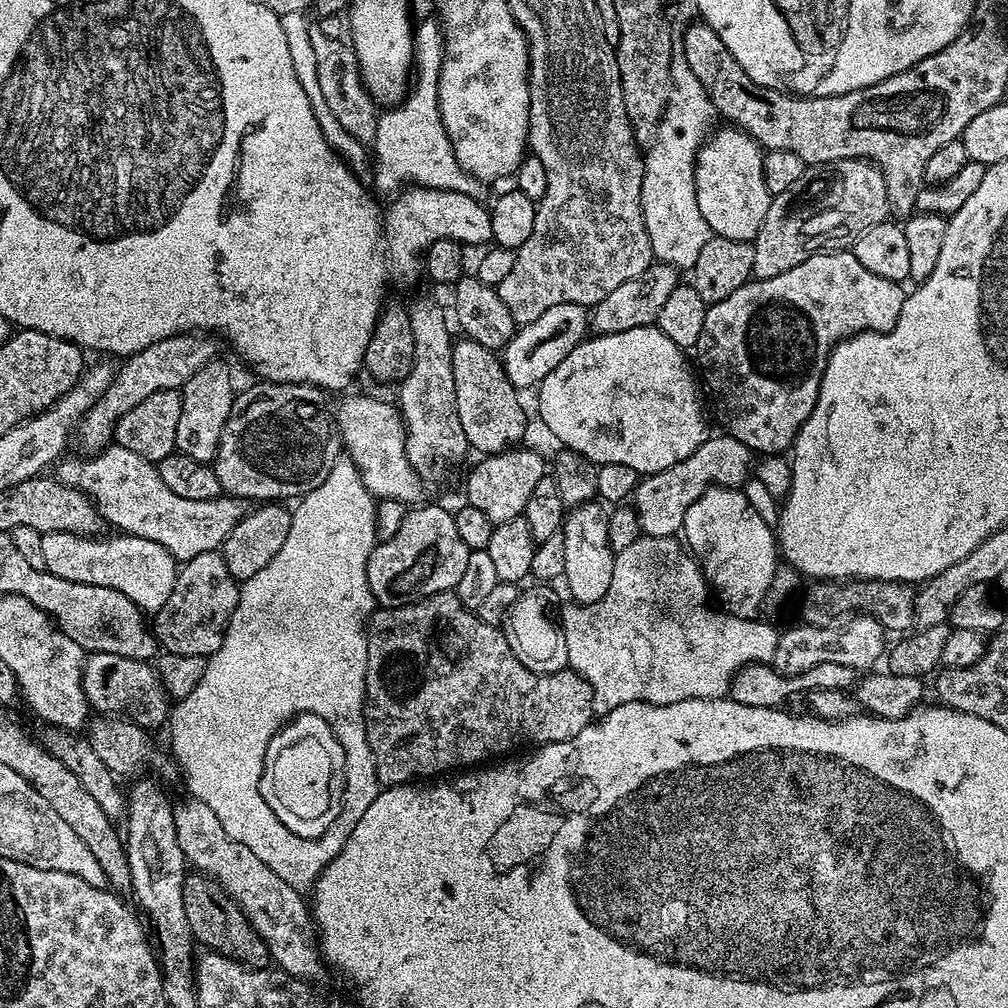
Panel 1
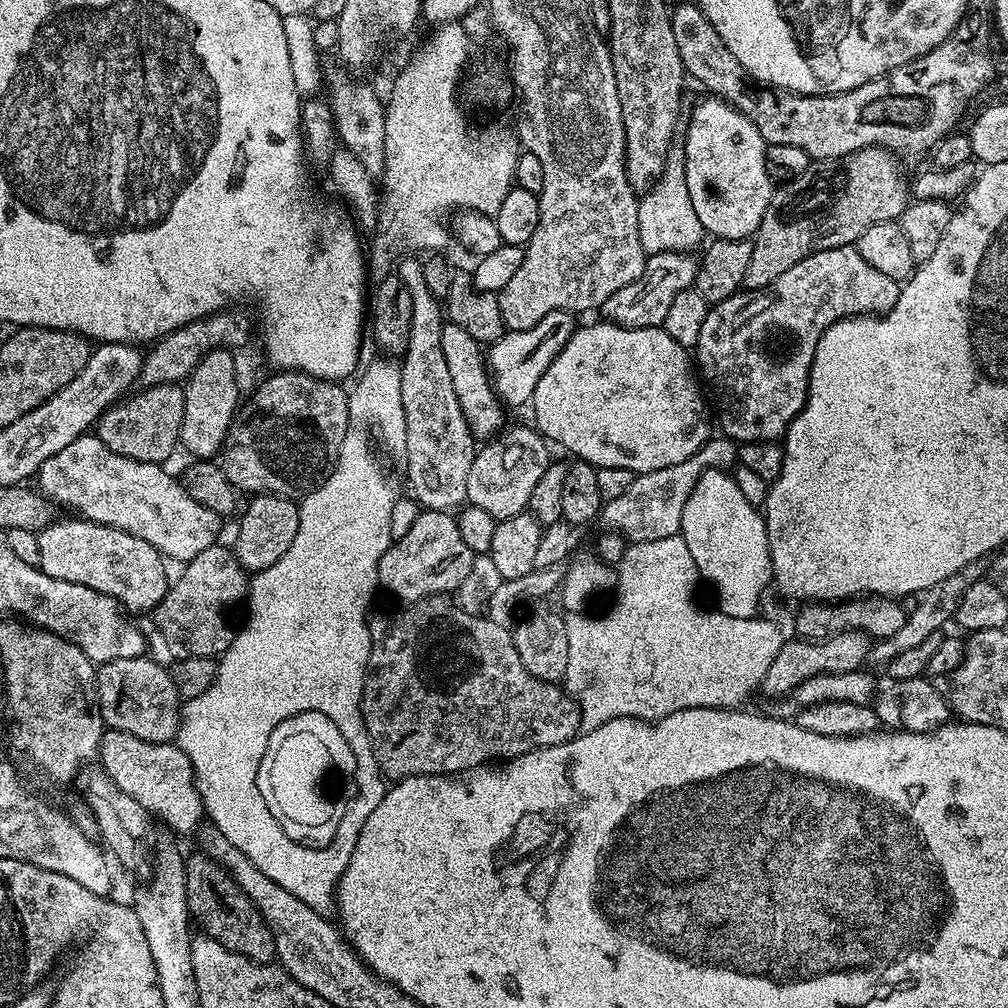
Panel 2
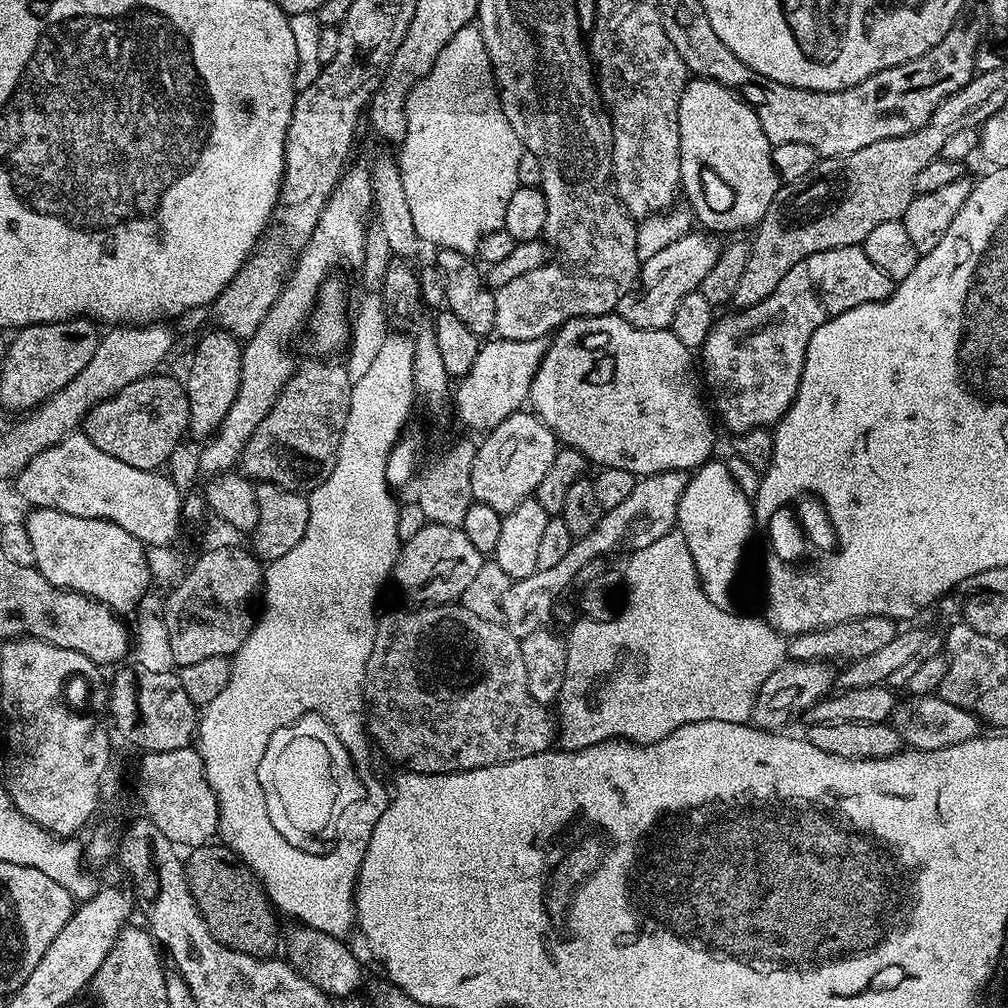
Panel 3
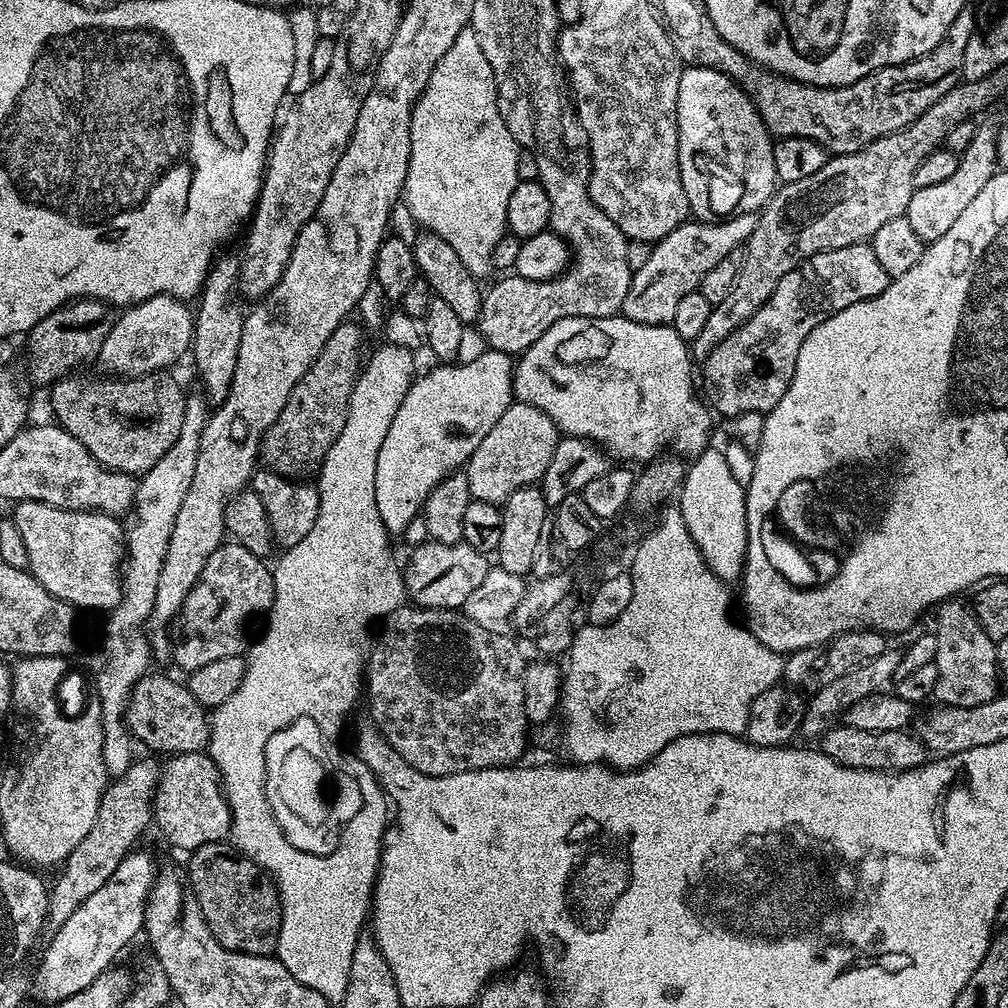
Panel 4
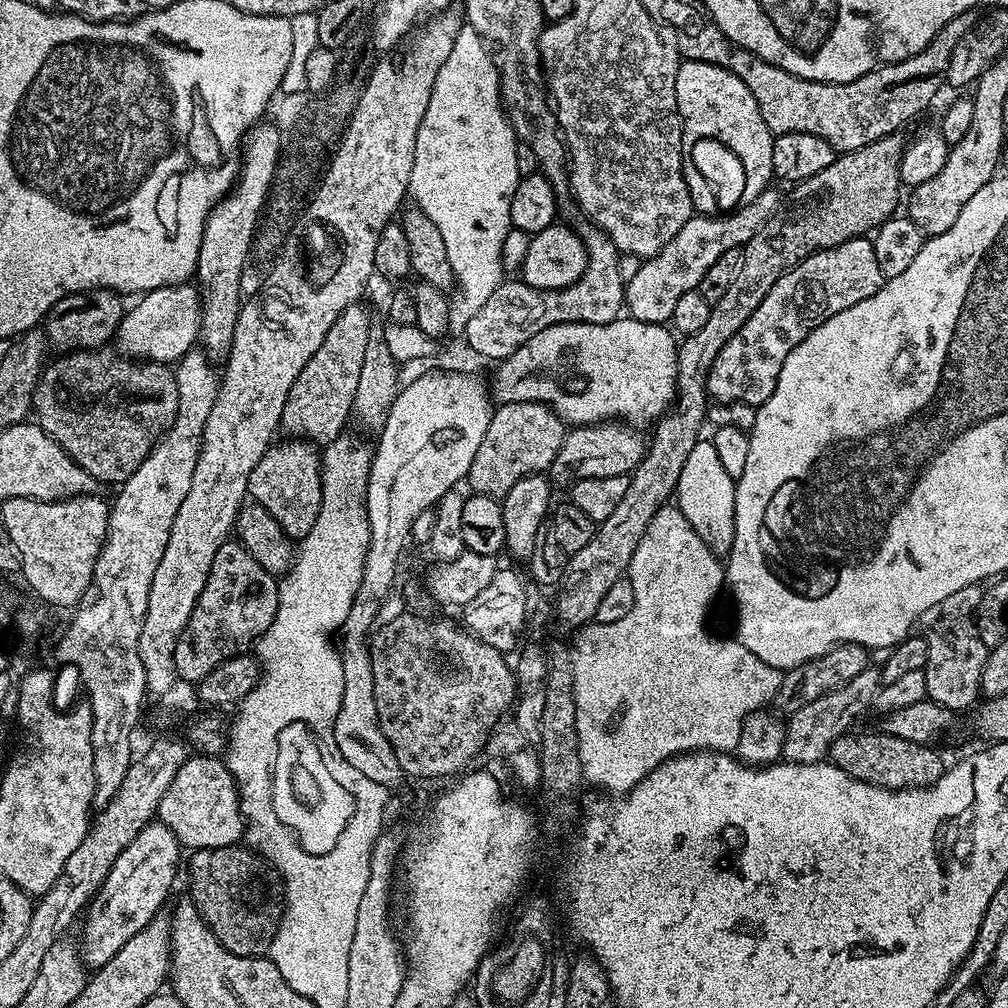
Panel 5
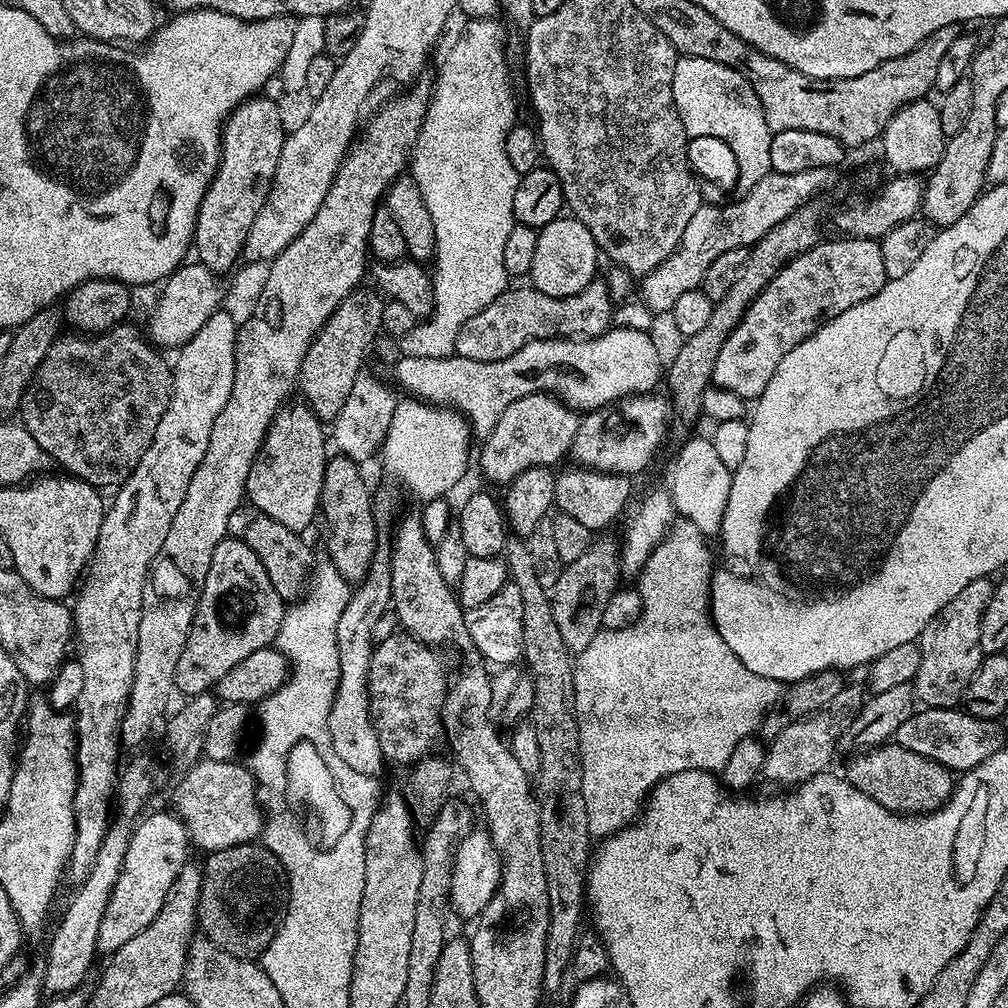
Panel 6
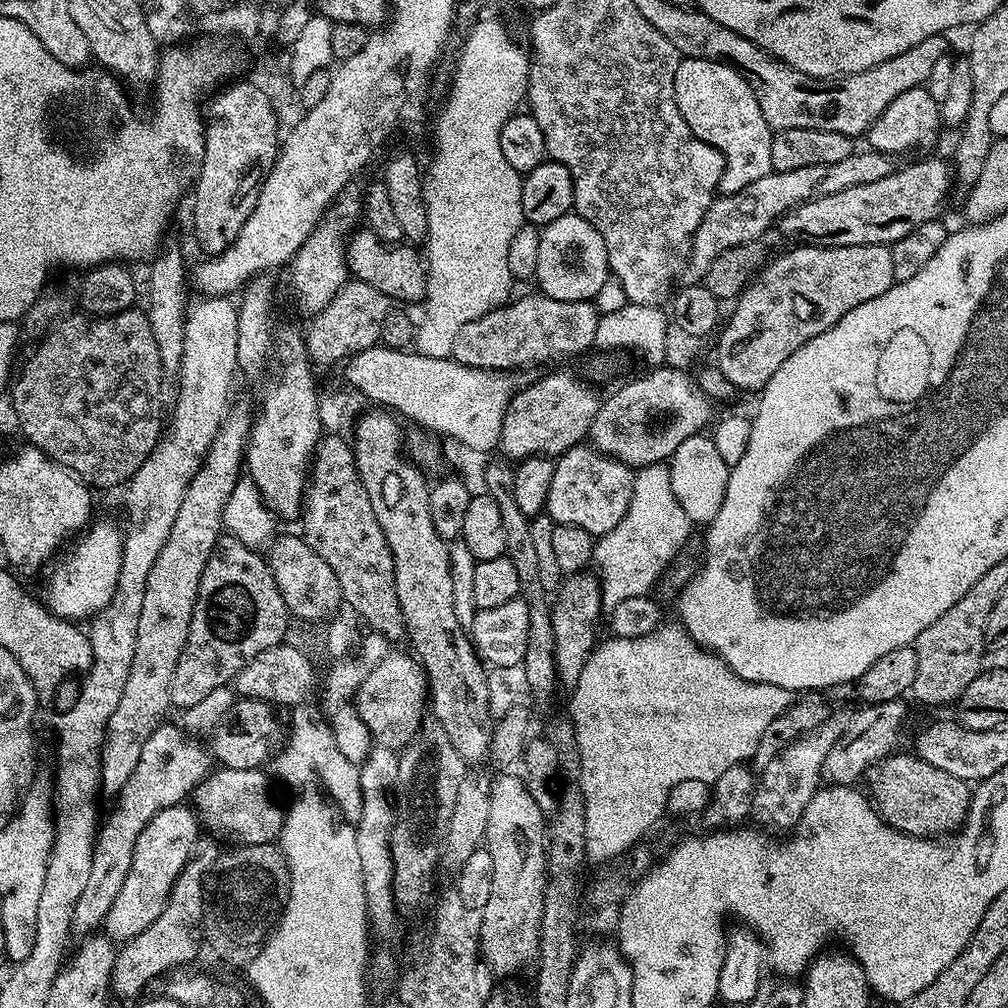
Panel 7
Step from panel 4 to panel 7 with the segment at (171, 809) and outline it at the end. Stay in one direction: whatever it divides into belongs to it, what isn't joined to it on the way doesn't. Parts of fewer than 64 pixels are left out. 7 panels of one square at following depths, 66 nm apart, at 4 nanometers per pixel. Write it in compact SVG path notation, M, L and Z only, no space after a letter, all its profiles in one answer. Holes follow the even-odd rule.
M223 766L209 772L194 793L194 811L201 825L213 837L233 836L237 845L276 844L284 825L285 809L276 805L266 773L259 768L234 770Z

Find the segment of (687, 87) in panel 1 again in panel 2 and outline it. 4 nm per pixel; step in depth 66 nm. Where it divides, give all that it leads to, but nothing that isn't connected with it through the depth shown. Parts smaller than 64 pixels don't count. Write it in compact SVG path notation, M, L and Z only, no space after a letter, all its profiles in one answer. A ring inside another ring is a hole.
M679 151L669 152L662 174L643 193L643 197L648 199L648 249L644 251L645 257L657 256L663 252L691 253L696 250L692 248L699 249L705 243L704 227L702 222L698 222L698 214L694 214L690 190L686 190L684 157Z

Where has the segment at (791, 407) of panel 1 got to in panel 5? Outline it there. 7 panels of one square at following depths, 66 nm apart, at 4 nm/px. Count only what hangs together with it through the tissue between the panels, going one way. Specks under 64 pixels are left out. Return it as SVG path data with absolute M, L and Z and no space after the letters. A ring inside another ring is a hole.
M871 239L847 240L833 248L810 254L790 271L780 275L778 282L770 286L770 294L762 298L762 306L758 306L758 310L754 310L754 314L746 318L746 326L742 326L742 330L738 330L738 334L734 334L734 338L730 338L730 342L726 342L722 350L718 350L718 358L714 358L714 366L708 375L709 397L720 406L730 402L753 406L765 404L778 386L778 374L782 374L782 362L790 358L790 350L794 350L794 346L803 342L822 321L854 306L854 302L862 302L862 298L878 294L884 282L885 278L878 266L878 257L874 255Z

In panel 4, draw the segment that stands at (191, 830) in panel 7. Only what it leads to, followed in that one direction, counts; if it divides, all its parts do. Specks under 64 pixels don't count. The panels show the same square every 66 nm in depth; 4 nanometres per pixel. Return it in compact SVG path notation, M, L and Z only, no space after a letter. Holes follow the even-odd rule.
M140 851L129 852L118 866L118 870L110 874L107 882L98 886L98 890L94 890L94 894L90 894L90 898L86 898L86 902L82 902L82 906L78 906L78 910L74 910L74 914L70 914L70 918L66 918L66 922L62 922L62 926L51 933L52 941L49 942L48 949L45 950L44 957L36 968L36 976L34 972L30 980L31 991L38 999L45 1000L52 1006L58 1006L66 998L78 994L78 990L86 990L86 986L90 986L94 978L98 978L117 963L116 955L136 935L141 935L144 911L148 905L148 895L152 893L152 884L156 881L158 864L152 861L150 853Z

